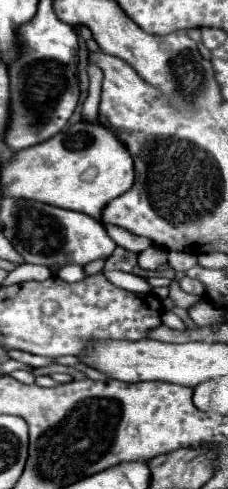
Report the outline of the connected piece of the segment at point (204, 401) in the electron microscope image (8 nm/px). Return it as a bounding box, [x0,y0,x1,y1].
[194,385,210,409]

